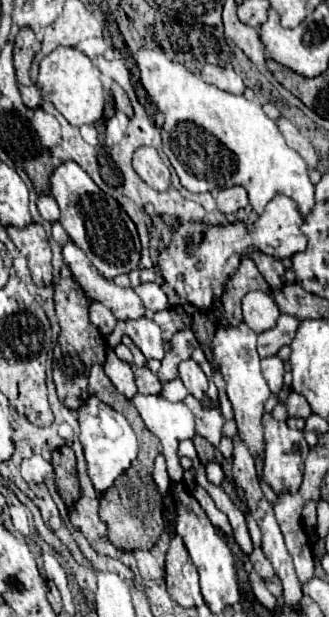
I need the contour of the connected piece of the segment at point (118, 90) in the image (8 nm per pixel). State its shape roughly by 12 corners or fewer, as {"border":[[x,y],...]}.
{"border":[[112,84],[116,108],[126,116],[134,114],[128,94],[122,86]]}

